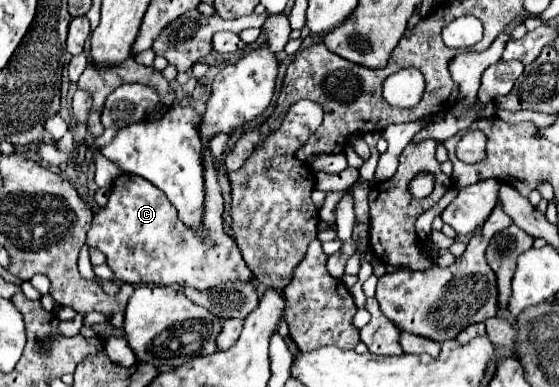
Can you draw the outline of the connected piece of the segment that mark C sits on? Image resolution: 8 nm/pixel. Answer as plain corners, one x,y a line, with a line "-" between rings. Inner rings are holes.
203,147
203,165
205,165
205,183
207,183
207,195
205,195
205,227
209,229
209,237
195,235
189,227
185,227
179,217
177,209
167,201
165,193
161,189
155,189
149,181
143,181
143,177
135,177
131,173
123,173
113,181
111,195
105,207
97,211
93,217
93,225
87,233
87,245
97,247
107,255
107,265
115,271
115,277
121,283
129,285
171,285
171,287
193,287
197,291
211,291
213,287
225,285
227,281
253,281
251,269
241,257
241,251
235,247
235,241
225,233
223,227
223,197
219,191
219,183
215,177
215,169
211,163
211,155
207,147

